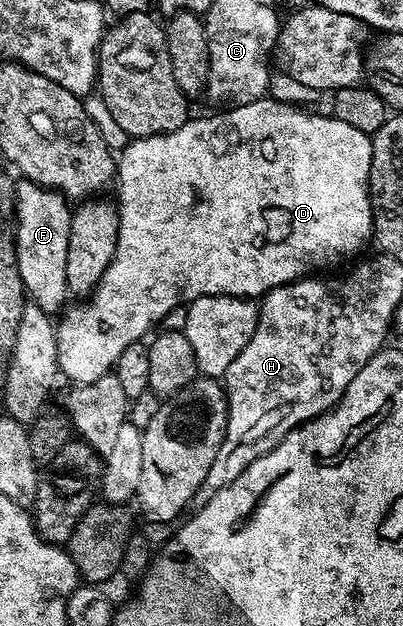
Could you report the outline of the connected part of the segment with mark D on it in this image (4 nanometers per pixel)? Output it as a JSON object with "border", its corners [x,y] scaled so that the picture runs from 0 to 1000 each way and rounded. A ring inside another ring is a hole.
{"border":[[[660,153],[603,171],[529,179],[538,182],[524,182],[516,188],[476,187],[459,198],[449,198],[449,204],[417,214],[382,214],[367,220],[330,220],[318,225],[315,233],[300,241],[305,329],[300,327],[300,366],[290,377],[285,407],[270,428],[261,428],[261,441],[251,441],[236,465],[213,479],[199,481],[206,482],[199,489],[169,487],[154,497],[136,522],[146,596],[156,604],[166,602],[176,609],[171,612],[186,617],[206,617],[278,596],[300,562],[310,562],[320,550],[355,546],[387,526],[382,521],[412,502],[429,500],[442,489],[454,492],[499,473],[541,470],[566,470],[581,476],[650,478],[653,471],[665,470],[677,460],[737,450],[747,444],[764,442],[774,435],[792,435],[782,431],[801,431],[809,425],[821,425],[829,419],[886,404],[908,387],[916,387],[926,374],[916,300],[923,216],[886,209],[873,200],[856,198],[854,192],[829,185],[809,182],[809,188],[801,182],[769,182],[767,177],[772,176],[744,173],[739,168],[697,165]],[[551,252],[556,252],[553,272],[533,265],[533,259],[548,257]],[[551,278],[553,292],[543,297],[543,283]]]}

